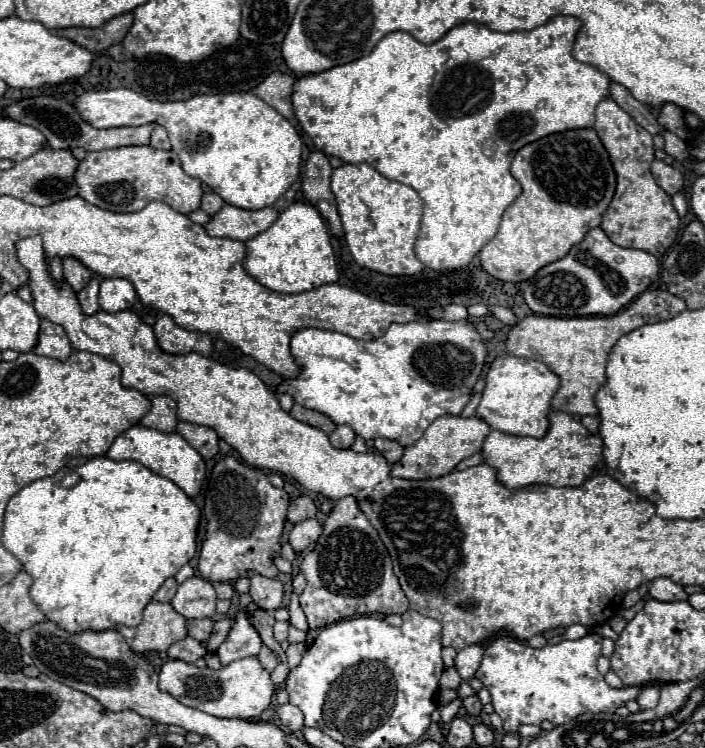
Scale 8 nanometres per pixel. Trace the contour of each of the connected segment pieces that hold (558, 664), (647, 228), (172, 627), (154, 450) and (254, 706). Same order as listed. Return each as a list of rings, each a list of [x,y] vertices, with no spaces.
[[[497,634],[485,644],[475,676],[489,688],[493,708],[501,716],[505,732],[517,732],[521,724],[541,724],[543,720],[559,726],[581,712],[611,712],[635,700],[643,690],[643,684],[611,688],[597,670],[599,656],[599,634],[587,634],[579,640],[561,640],[537,650],[511,634]]]
[[[611,98],[603,100],[595,108],[595,132],[599,134],[609,158],[613,162],[613,170],[617,174],[617,188],[609,208],[603,214],[601,228],[603,232],[623,248],[639,248],[655,258],[661,258],[665,250],[673,244],[679,232],[679,216],[671,204],[671,196],[667,196],[655,182],[651,174],[653,162],[653,138],[647,130],[639,128],[623,112]]]
[[[149,602],[139,626],[125,628],[119,624],[115,630],[125,636],[133,652],[165,652],[171,644],[187,636],[187,620],[171,604]]]
[[[137,424],[133,428],[121,432],[115,438],[115,442],[109,448],[107,456],[111,460],[133,460],[133,462],[139,462],[139,464],[147,466],[149,470],[153,470],[155,474],[173,480],[191,498],[199,494],[206,478],[206,466],[201,454],[195,448],[191,448],[177,432],[165,434],[165,432],[159,432],[159,430],[145,428],[145,426]]]
[[[241,658],[223,666],[221,670],[201,670],[195,664],[167,660],[159,672],[159,690],[169,692],[185,706],[203,710],[217,718],[249,718],[261,716],[269,708],[275,684],[271,680],[271,674],[263,668],[257,658]]]

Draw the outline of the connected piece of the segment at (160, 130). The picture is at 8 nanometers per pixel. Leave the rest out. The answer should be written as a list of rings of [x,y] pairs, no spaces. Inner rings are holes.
[[[157,126],[153,132],[151,132],[151,142],[149,142],[153,148],[159,148],[159,150],[169,150],[171,148],[171,142],[167,138],[167,130],[163,126]]]

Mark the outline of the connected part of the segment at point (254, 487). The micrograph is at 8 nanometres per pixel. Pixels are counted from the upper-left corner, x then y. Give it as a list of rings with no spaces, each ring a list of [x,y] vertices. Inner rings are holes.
[[[235,456],[221,458],[211,470],[205,490],[207,538],[199,554],[199,574],[211,582],[237,580],[245,572],[275,578],[279,570],[273,560],[281,556],[281,534],[289,504],[291,496],[283,488],[275,488],[263,470]]]

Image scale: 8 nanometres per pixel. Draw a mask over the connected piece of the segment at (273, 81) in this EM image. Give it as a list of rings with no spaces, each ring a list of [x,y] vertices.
[[[273,72],[251,92],[257,94],[267,104],[271,104],[281,116],[285,116],[287,120],[293,120],[293,102],[291,102],[293,84],[295,84],[293,76],[283,72]]]

